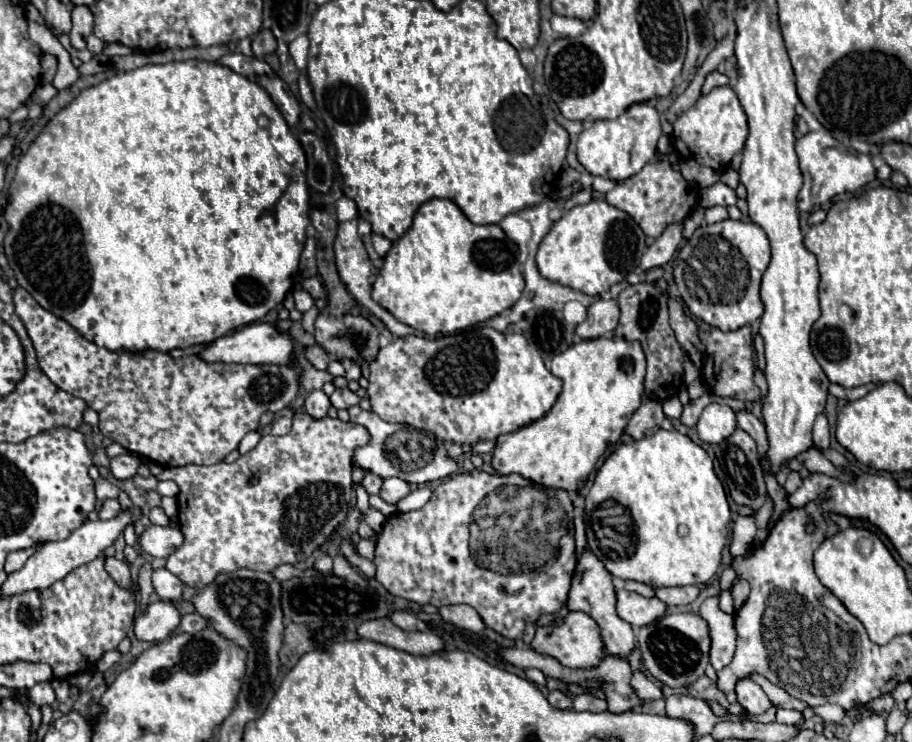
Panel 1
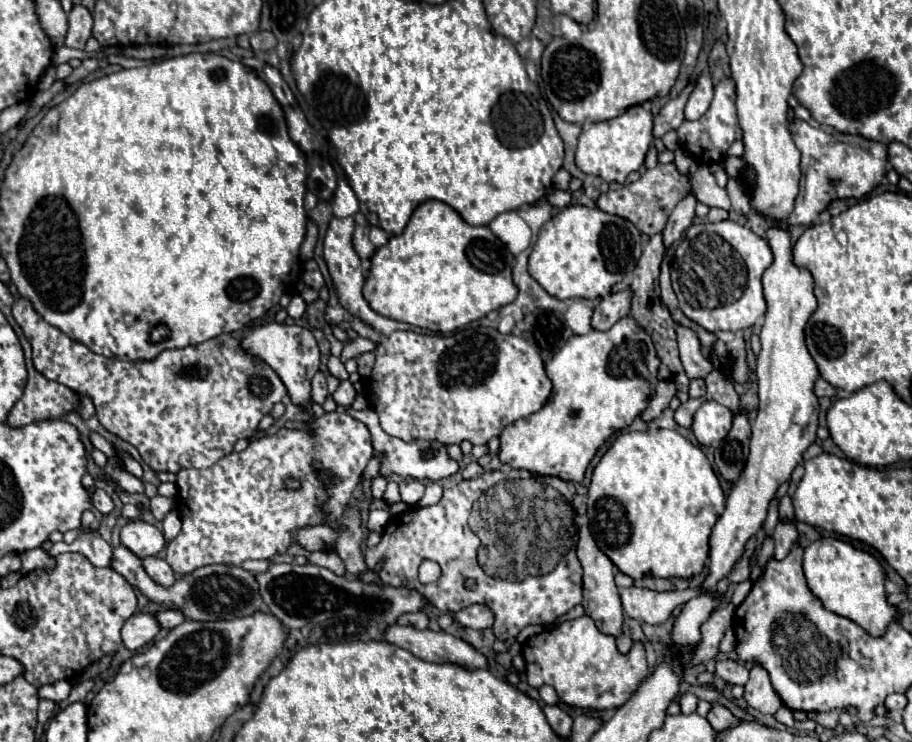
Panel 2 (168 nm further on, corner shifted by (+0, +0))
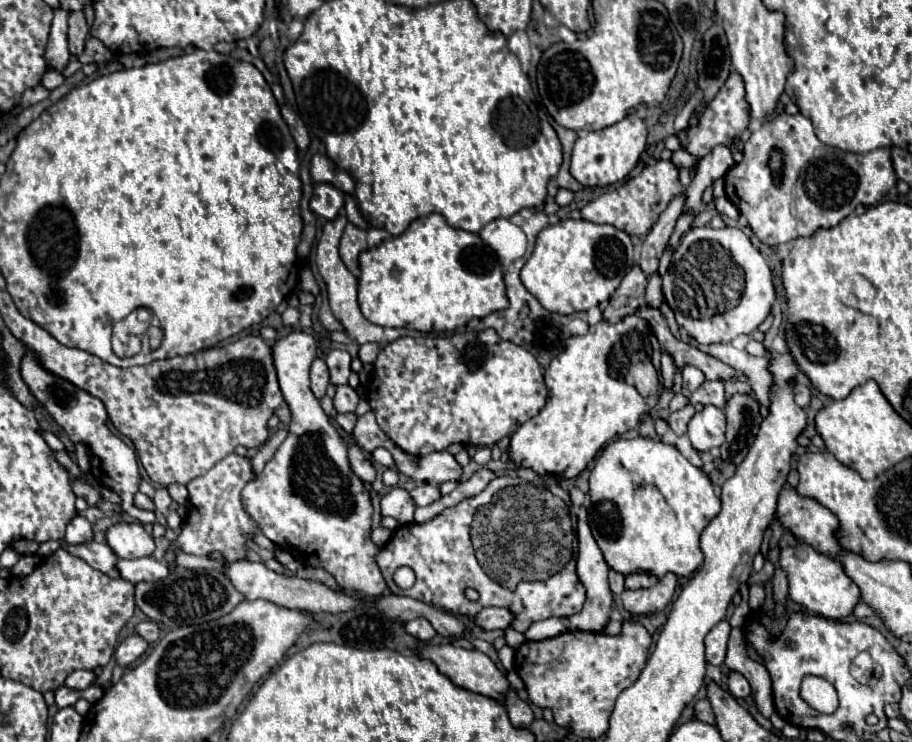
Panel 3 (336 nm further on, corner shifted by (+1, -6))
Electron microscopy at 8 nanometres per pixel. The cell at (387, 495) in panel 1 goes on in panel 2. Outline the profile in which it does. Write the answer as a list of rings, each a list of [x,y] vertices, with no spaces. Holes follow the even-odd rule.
[[[406,479],[400,483],[400,495],[402,495],[404,503],[416,505],[418,499],[424,495],[424,485],[416,479]]]

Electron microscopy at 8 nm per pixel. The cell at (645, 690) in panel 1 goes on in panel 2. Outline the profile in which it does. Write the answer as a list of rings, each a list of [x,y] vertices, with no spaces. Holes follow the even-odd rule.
[[[588,615],[564,621],[552,631],[534,635],[524,643],[522,655],[526,659],[526,675],[532,687],[548,683],[556,689],[560,703],[586,711],[604,711],[624,705],[650,675],[646,671],[642,643],[634,643],[626,655],[620,655],[616,639],[600,633]]]

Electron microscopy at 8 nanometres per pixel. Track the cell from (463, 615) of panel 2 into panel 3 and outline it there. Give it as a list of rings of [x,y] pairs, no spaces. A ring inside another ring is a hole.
[[[487,607],[475,617],[483,629],[507,629],[513,623],[513,611],[507,607]]]

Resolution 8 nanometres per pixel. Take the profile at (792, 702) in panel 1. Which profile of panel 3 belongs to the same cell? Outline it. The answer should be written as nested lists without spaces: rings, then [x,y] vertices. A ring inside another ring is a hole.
[[[730,671],[727,676],[727,685],[729,685],[729,693],[737,699],[745,699],[751,694],[749,682],[743,675],[735,671]]]

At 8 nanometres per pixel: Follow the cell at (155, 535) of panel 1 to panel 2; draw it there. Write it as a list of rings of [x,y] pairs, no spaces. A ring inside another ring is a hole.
[[[142,519],[130,521],[122,529],[120,539],[122,539],[122,545],[128,547],[140,559],[150,557],[150,555],[158,555],[166,547],[166,539],[164,539],[162,531],[156,525],[150,525]]]

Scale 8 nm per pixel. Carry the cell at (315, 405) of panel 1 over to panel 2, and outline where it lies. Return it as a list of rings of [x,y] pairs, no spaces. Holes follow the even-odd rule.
[[[316,373],[314,379],[312,379],[312,401],[322,405],[326,395],[328,395],[328,391],[326,391],[326,377],[324,377],[324,373]]]

